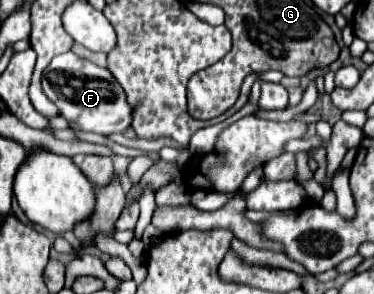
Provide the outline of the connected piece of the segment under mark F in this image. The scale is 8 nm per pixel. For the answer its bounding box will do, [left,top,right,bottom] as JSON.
[42,52,132,136]

